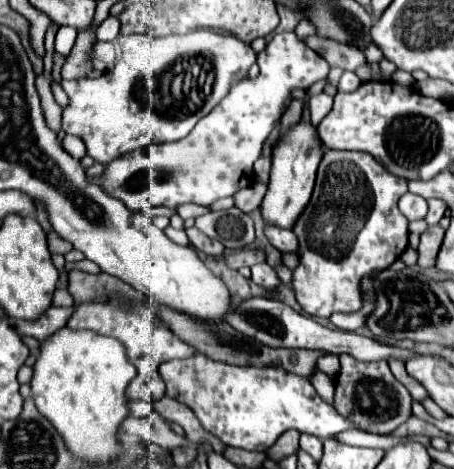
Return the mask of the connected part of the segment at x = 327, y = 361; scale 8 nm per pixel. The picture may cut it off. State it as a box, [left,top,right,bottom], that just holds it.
[317,354,341,378]

